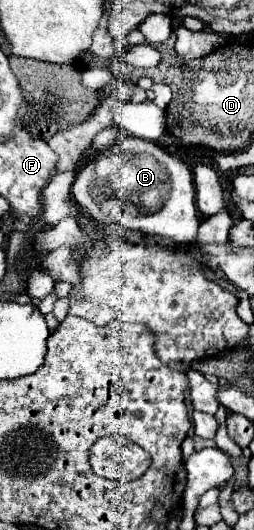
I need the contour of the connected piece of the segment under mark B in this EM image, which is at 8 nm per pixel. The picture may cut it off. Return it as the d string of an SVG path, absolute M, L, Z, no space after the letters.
M124 137L120 143L98 153L98 157L78 173L72 195L92 219L104 225L118 223L128 229L142 229L174 239L176 243L194 241L200 227L196 189L186 163L168 155L152 141L138 137Z

